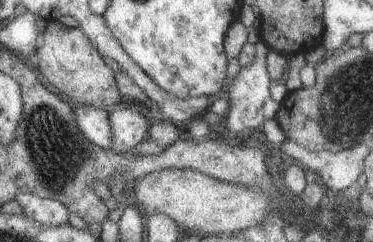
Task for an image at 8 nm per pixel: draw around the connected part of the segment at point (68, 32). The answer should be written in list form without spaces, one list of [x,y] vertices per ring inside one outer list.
[[[48,21],[44,34],[44,46],[36,50],[31,64],[38,68],[40,76],[72,103],[88,104],[98,109],[110,110],[122,103],[115,73],[106,66],[102,56],[79,28],[67,28],[59,21]]]

